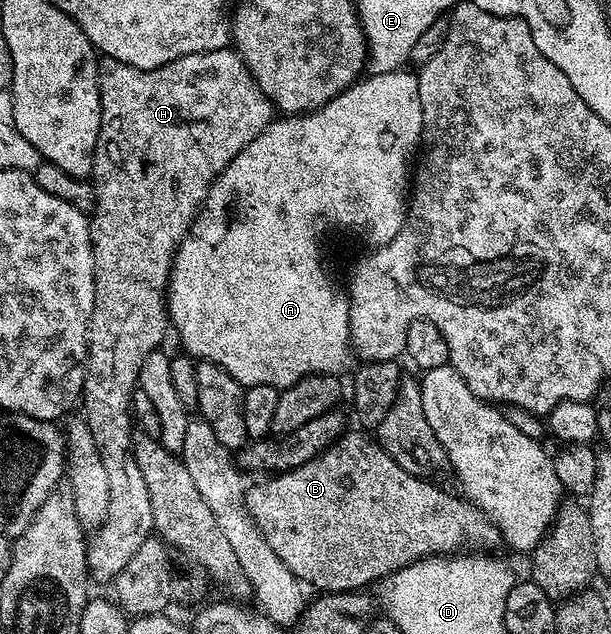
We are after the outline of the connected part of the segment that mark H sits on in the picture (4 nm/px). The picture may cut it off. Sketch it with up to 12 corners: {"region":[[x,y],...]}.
{"region":[[232,48],[100,62],[83,416],[113,498],[89,576],[154,532],[133,391],[177,246],[275,120]]}

